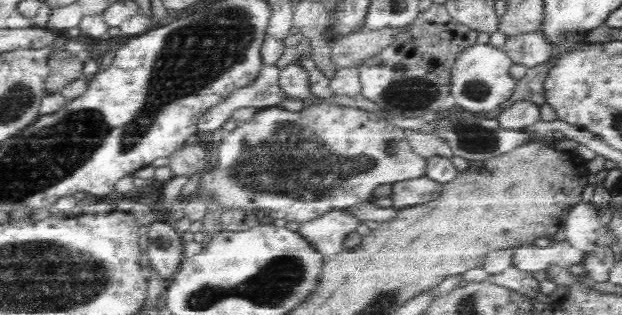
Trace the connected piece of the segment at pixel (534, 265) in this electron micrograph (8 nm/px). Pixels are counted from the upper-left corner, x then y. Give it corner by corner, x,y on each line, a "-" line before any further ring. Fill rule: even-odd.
566,240
551,241
546,247
534,244
524,244
514,248
512,265
522,271
536,273
545,271
548,267
563,267
570,269
583,265
585,256
574,249

